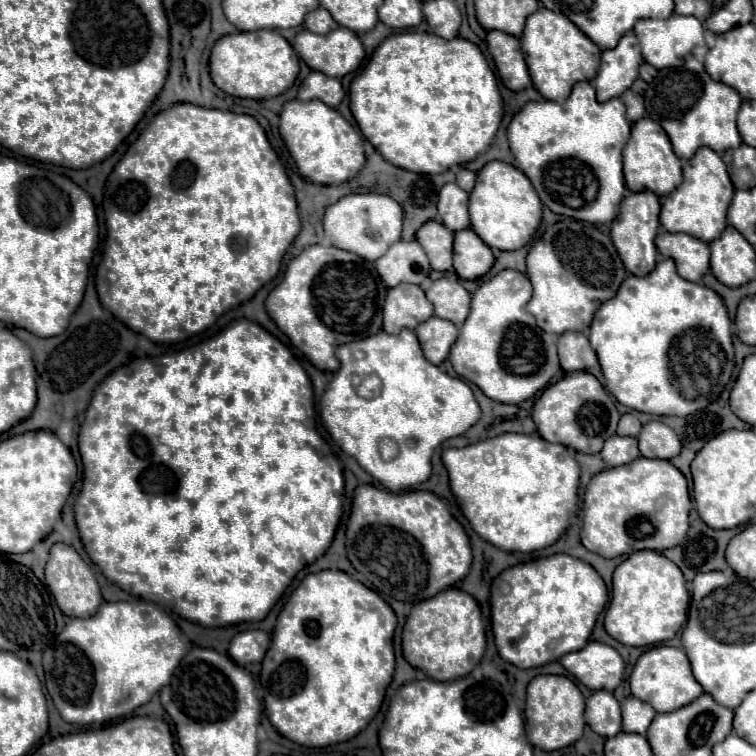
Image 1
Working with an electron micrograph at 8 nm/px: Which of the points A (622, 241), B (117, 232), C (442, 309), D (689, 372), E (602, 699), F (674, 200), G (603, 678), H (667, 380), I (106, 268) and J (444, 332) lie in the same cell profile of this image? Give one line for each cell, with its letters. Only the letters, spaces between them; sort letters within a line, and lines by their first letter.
A
B I
C
D H
E
F
G
J

